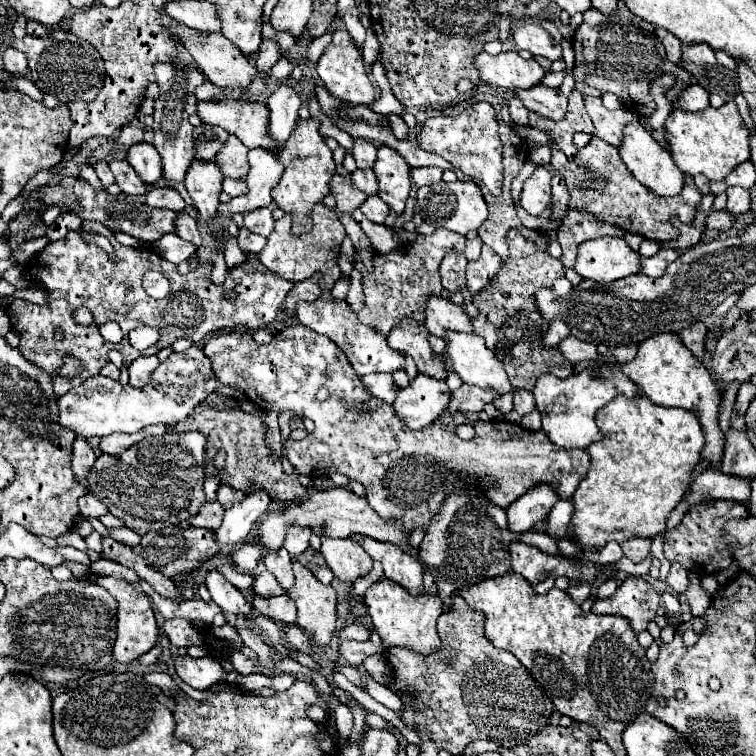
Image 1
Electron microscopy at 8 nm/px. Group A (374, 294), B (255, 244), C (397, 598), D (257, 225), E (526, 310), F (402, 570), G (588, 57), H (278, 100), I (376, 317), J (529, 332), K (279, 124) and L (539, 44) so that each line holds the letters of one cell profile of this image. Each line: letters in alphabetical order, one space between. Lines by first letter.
A I
B
C
D
E J
F
G
H K
L

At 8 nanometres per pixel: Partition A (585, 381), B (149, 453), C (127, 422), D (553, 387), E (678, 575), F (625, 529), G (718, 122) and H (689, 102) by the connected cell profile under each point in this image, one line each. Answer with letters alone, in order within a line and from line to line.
A D
B
C
E
F
G
H

